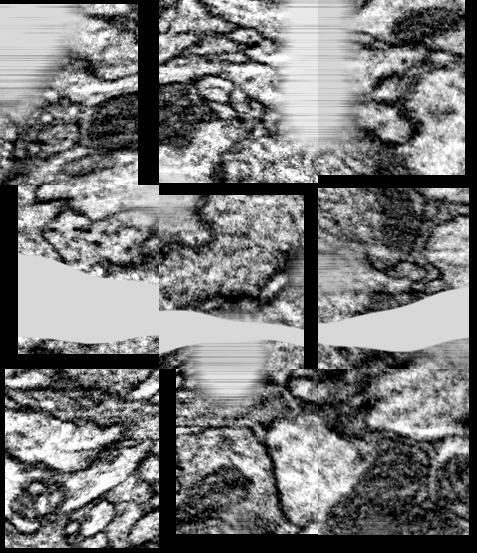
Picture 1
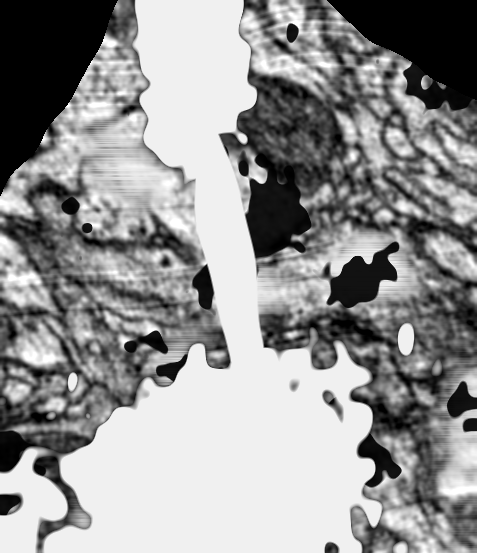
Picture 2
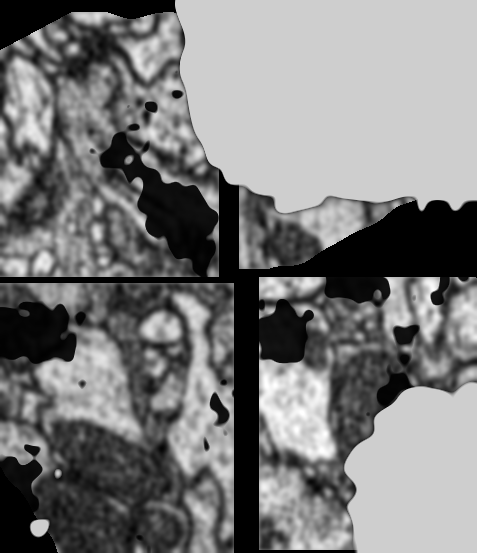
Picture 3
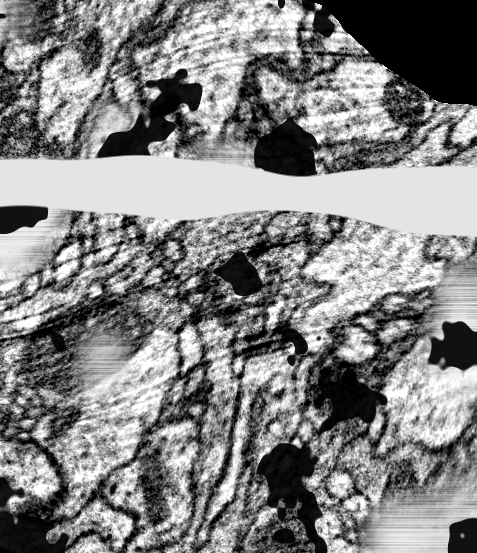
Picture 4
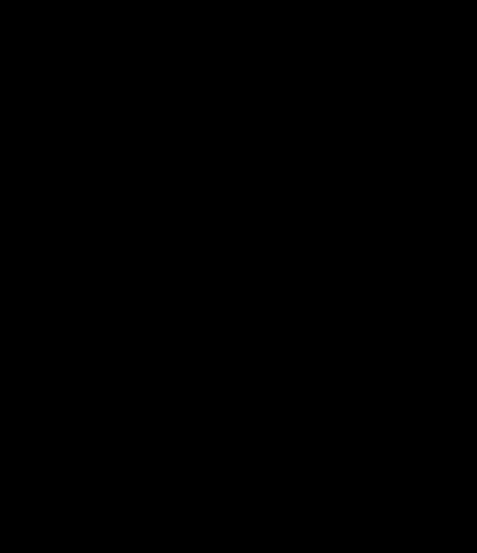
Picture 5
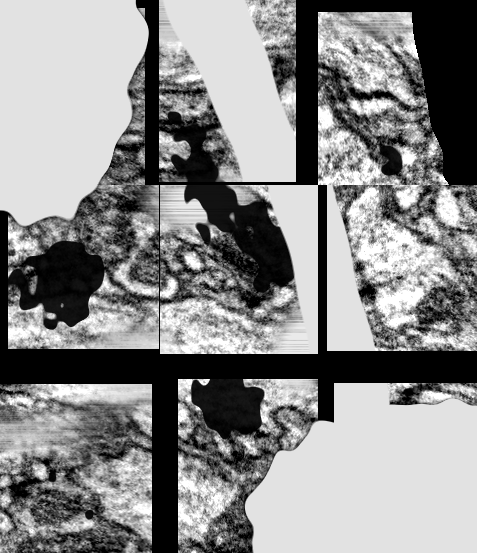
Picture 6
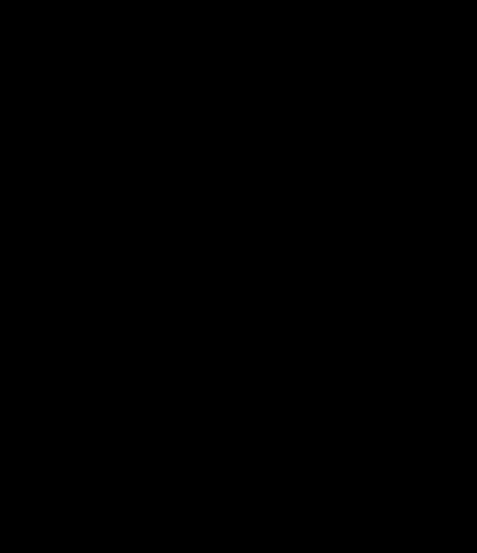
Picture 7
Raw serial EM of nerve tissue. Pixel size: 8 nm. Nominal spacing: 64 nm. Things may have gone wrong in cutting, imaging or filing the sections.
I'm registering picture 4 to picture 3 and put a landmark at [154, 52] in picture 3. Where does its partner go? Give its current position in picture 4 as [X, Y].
[112, 521]

